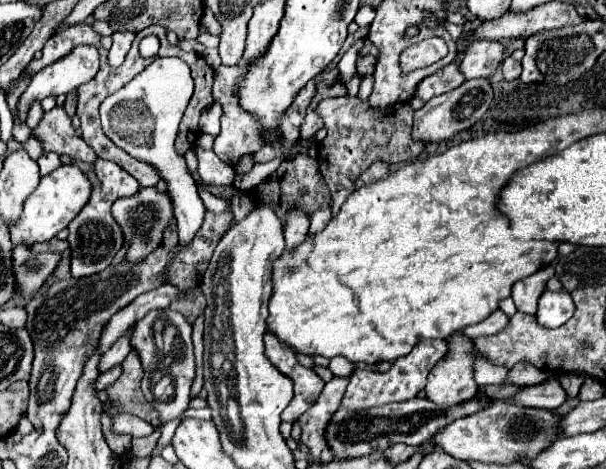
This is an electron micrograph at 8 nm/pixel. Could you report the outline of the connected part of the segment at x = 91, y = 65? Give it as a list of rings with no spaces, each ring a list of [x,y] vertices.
[[[78,46],[70,54],[66,54],[62,60],[42,68],[38,72],[26,92],[20,98],[18,112],[20,120],[26,120],[26,112],[32,100],[42,100],[46,96],[60,96],[68,94],[70,90],[76,90],[84,82],[90,82],[98,72],[100,56],[94,46]]]

